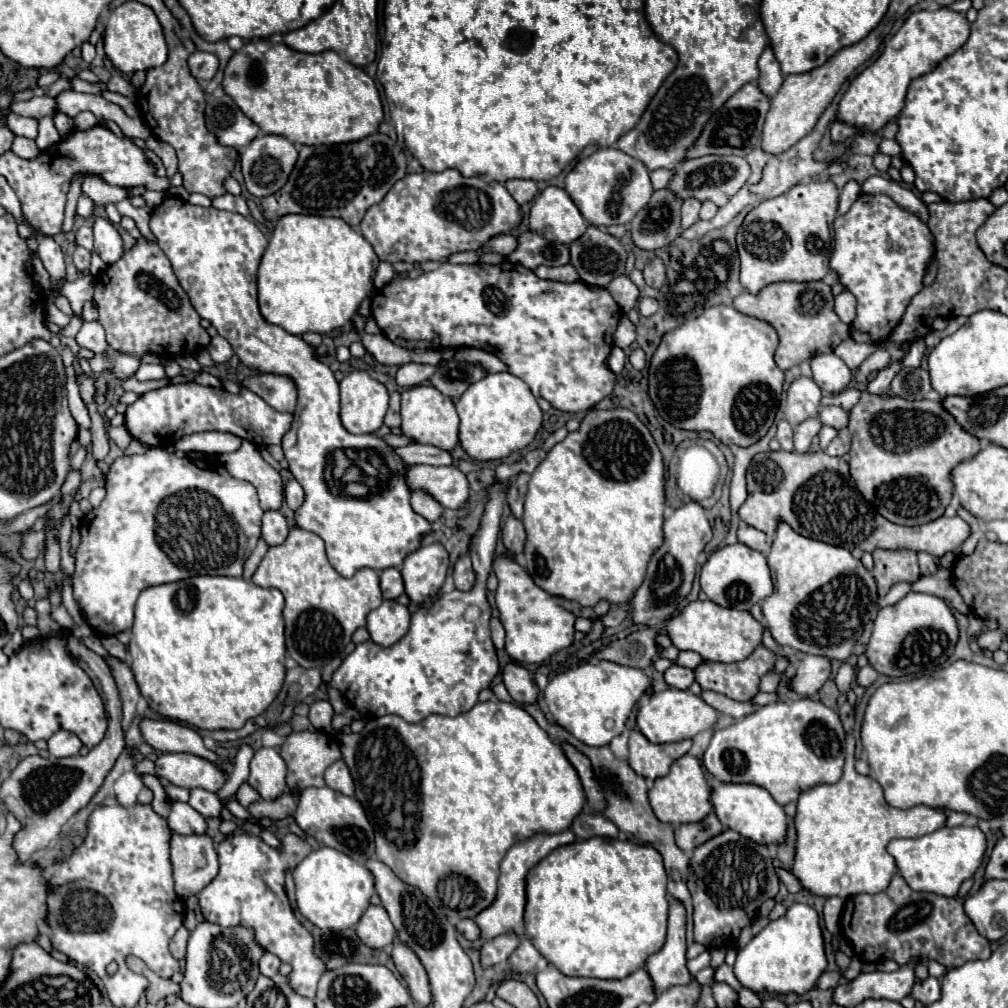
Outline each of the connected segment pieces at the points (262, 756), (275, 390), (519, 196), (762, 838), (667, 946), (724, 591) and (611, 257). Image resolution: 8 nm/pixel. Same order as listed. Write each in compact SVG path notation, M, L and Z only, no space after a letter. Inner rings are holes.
M274 748L256 750L250 762L248 784L258 790L264 800L276 800L286 792L286 764Z
M258 374L246 378L246 388L258 394L266 404L278 412L294 412L296 408L296 386L290 378L278 374Z
M508 180L504 186L508 188L508 192L512 194L512 198L514 198L518 204L530 202L530 200L536 196L536 192L538 192L534 180Z
M720 784L710 794L710 804L722 822L722 826L742 834L744 838L756 840L760 844L778 844L786 836L786 814L780 804L776 804L768 790L756 784Z
M670 900L668 934L662 950L648 956L644 970L648 972L654 992L662 994L676 984L688 984L692 980L686 968L686 936L684 936L684 908Z
M740 542L728 544L710 554L710 558L706 560L706 564L702 566L702 572L700 572L700 586L702 586L702 592L712 602L716 602L724 608L736 608L736 610L750 610L752 604L762 602L774 590L772 576L770 576L764 554L744 546Z
M588 226L580 240L570 244L570 264L582 282L608 286L616 276L624 274L626 250L614 236Z

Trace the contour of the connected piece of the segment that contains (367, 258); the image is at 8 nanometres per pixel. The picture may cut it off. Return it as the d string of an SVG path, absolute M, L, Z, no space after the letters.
M286 214L282 216L270 236L270 244L258 268L258 304L262 316L270 324L282 326L290 334L318 332L326 334L342 328L356 314L360 302L368 296L378 268L378 256L368 240L342 218L312 216L312 214Z

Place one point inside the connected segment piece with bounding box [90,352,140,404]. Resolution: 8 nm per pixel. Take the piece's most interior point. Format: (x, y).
(105, 366)

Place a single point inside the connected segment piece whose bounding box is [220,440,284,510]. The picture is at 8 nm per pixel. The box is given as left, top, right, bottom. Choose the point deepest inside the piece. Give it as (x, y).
(246, 464)

